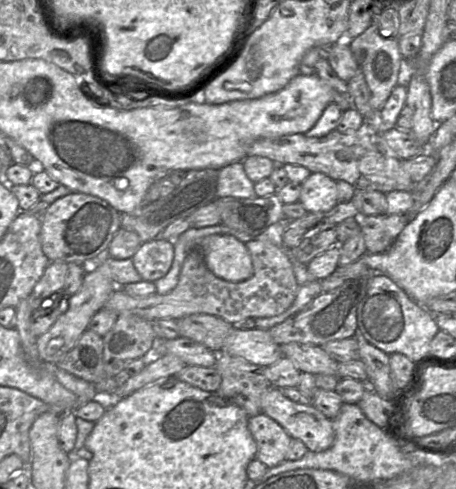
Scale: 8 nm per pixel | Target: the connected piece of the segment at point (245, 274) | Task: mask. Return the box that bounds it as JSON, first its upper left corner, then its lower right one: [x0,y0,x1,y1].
[198,235,253,282]

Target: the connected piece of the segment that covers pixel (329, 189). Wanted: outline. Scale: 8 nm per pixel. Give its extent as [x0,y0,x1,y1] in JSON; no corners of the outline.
[299,172,339,212]

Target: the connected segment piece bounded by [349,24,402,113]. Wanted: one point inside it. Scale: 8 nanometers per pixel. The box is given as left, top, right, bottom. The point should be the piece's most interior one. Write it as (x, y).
(379, 59)

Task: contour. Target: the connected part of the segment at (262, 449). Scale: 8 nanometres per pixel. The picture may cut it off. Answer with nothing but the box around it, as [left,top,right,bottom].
[248,413,291,468]

